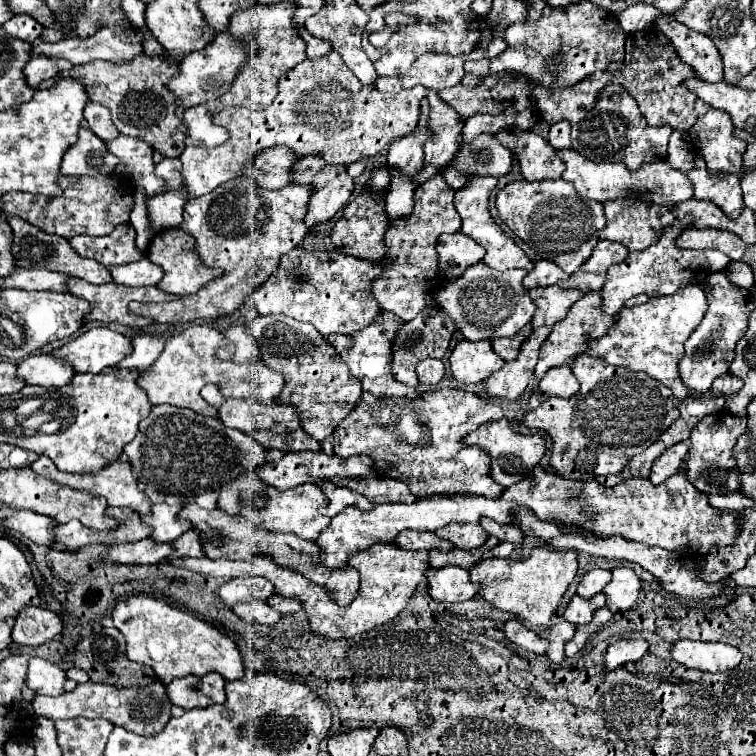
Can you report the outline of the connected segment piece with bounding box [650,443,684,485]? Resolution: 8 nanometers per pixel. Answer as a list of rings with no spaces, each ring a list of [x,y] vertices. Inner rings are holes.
[[[676,443],[674,447],[666,449],[656,461],[654,461],[654,467],[652,467],[652,473],[650,473],[650,481],[652,483],[664,483],[670,475],[678,473],[680,465],[684,461],[684,443]]]

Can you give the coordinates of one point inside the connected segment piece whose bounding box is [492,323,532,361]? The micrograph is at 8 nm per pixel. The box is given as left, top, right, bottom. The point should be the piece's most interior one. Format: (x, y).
(507, 347)

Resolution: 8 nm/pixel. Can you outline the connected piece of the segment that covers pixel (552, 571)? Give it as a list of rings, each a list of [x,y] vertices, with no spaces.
[[[534,549],[530,559],[484,559],[470,569],[472,583],[480,585],[478,595],[490,605],[518,615],[528,625],[548,627],[556,613],[562,595],[574,581],[578,571],[576,551],[548,551]]]

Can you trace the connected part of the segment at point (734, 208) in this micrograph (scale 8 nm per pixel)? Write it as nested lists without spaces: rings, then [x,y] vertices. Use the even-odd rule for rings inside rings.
[[[696,153],[694,169],[688,171],[688,179],[694,183],[694,197],[716,203],[728,217],[738,217],[744,209],[740,179],[736,175],[712,175],[704,167],[704,159]]]

